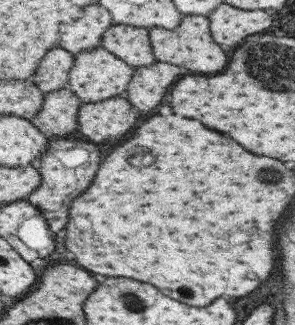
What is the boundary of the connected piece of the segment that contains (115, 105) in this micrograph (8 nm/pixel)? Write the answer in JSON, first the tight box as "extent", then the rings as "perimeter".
{"extent":[78,96,140,142],"perimeter":[[[124,96],[83,103],[78,112],[79,130],[90,142],[121,142],[137,126],[140,110]]]}

